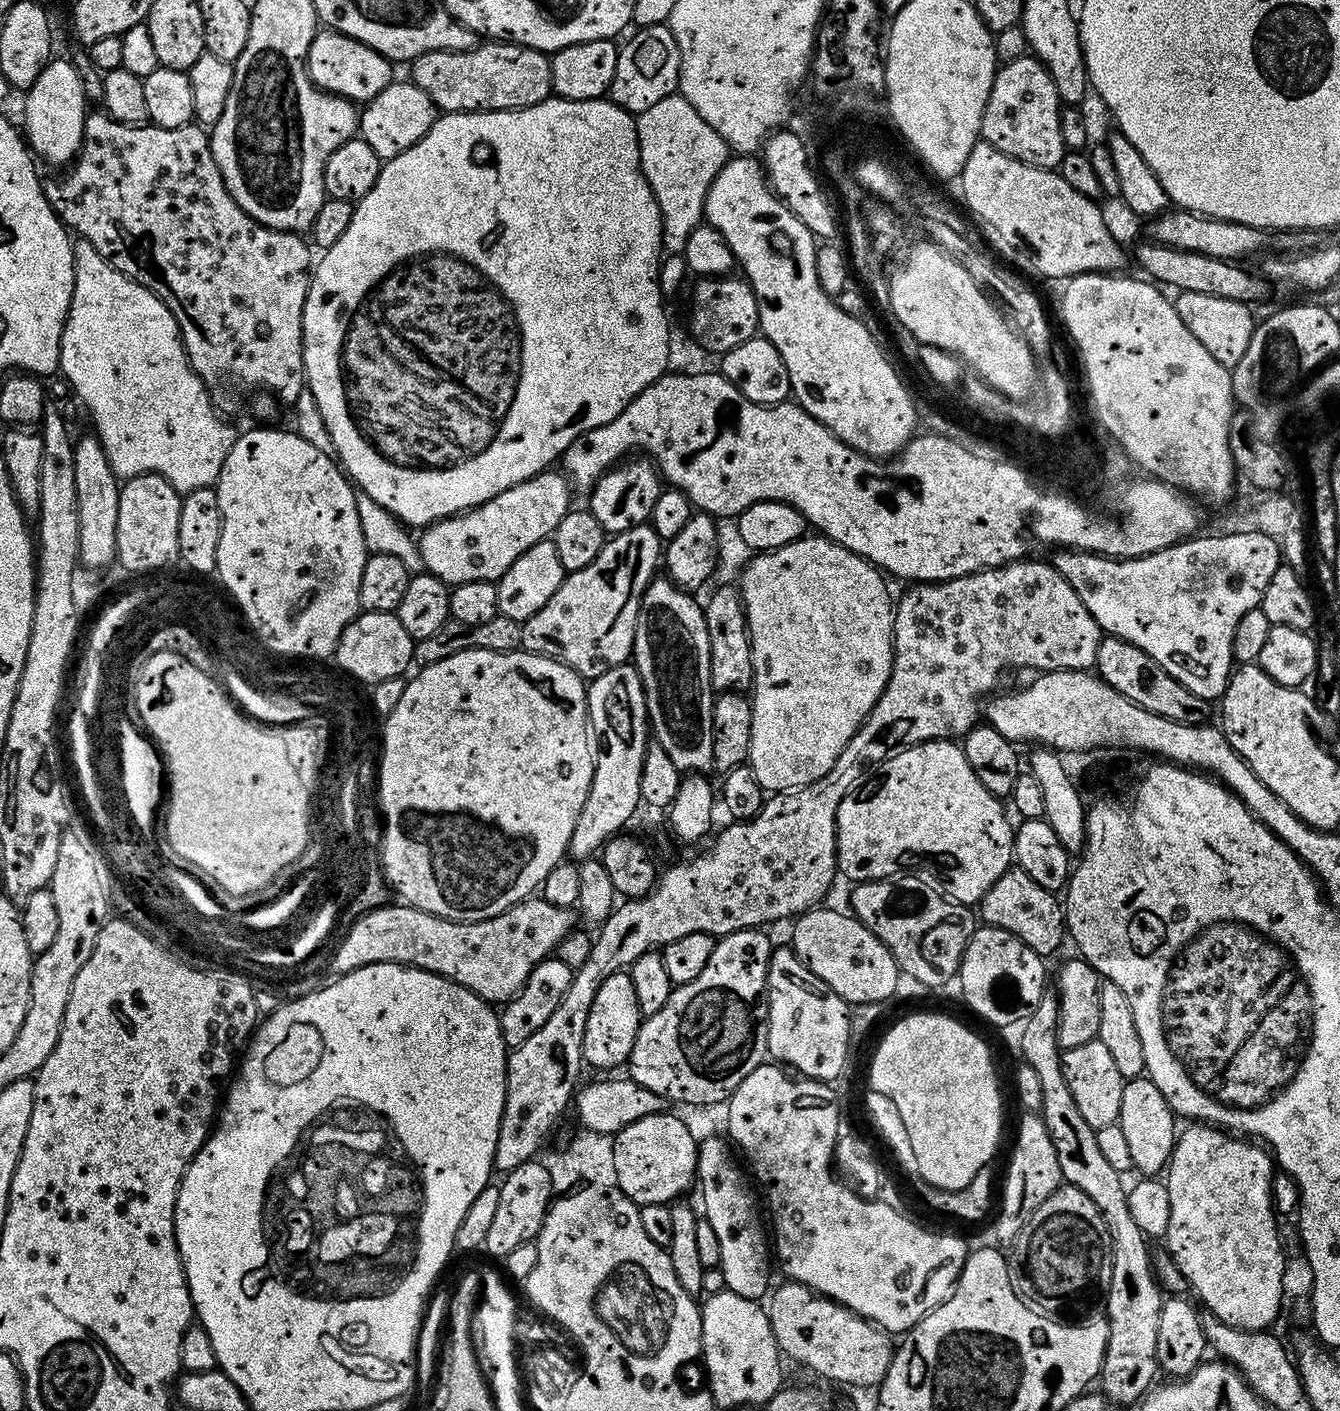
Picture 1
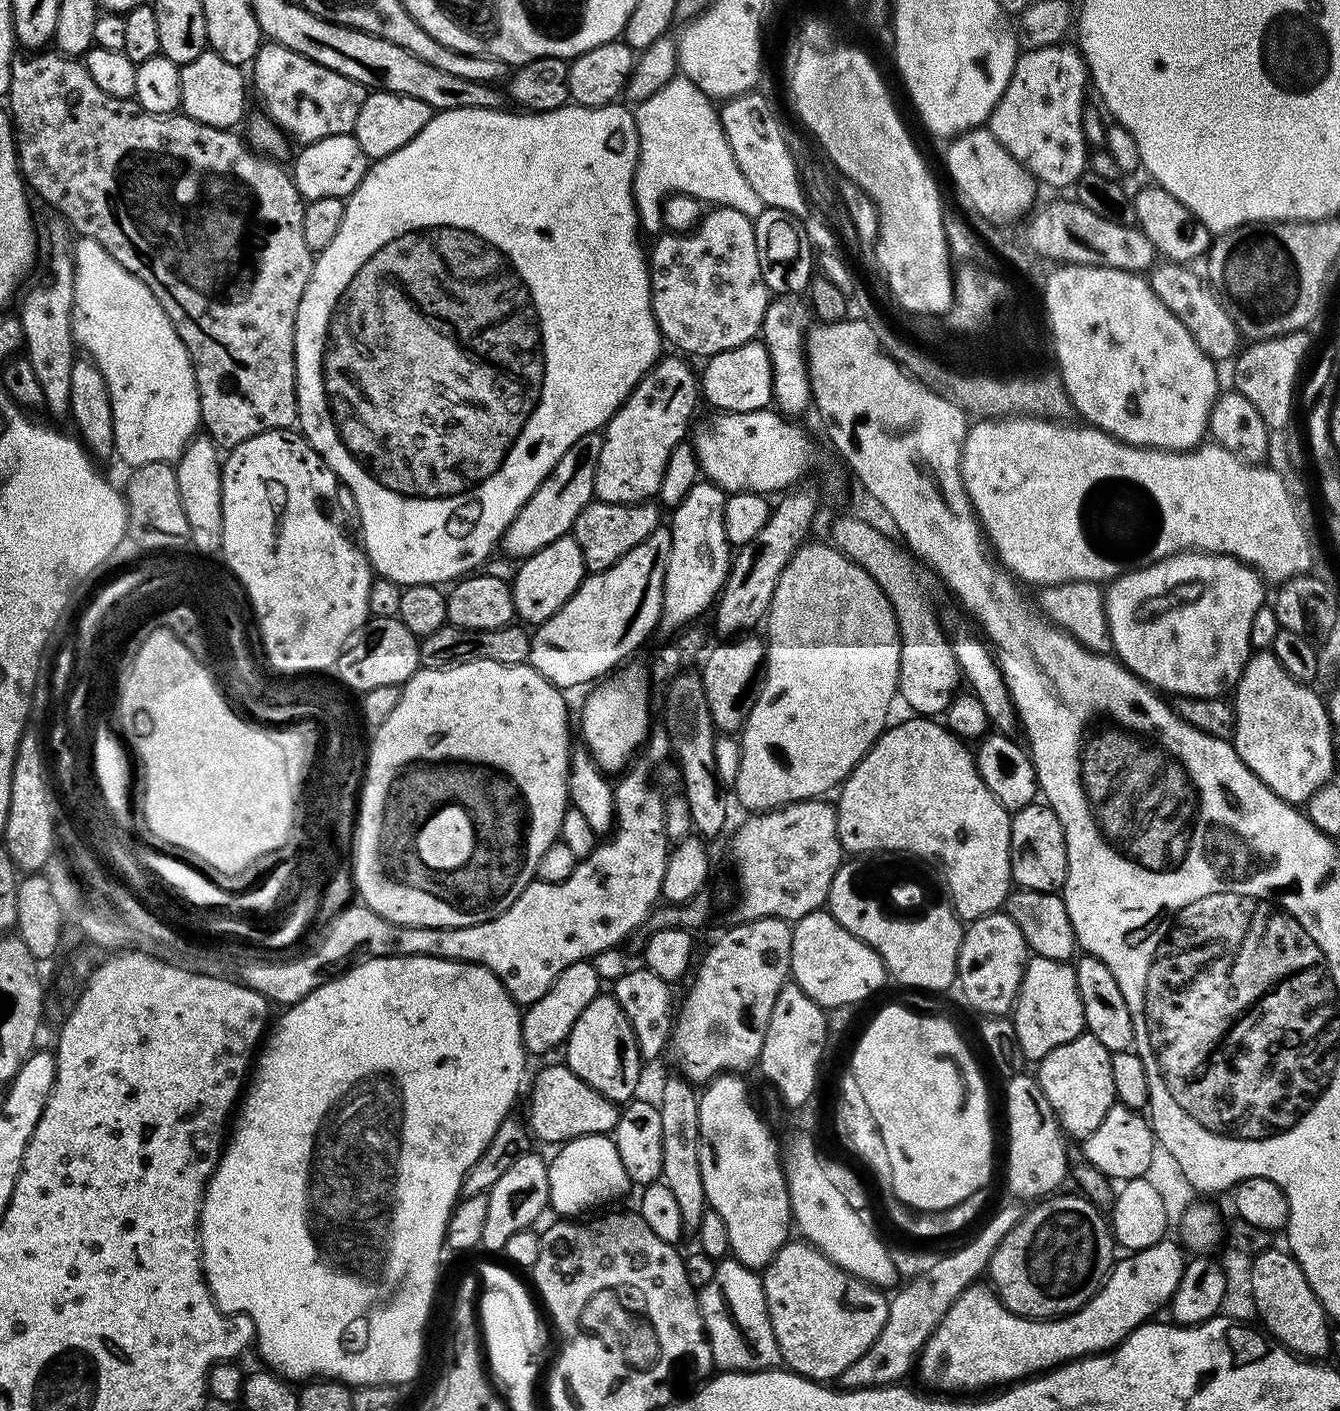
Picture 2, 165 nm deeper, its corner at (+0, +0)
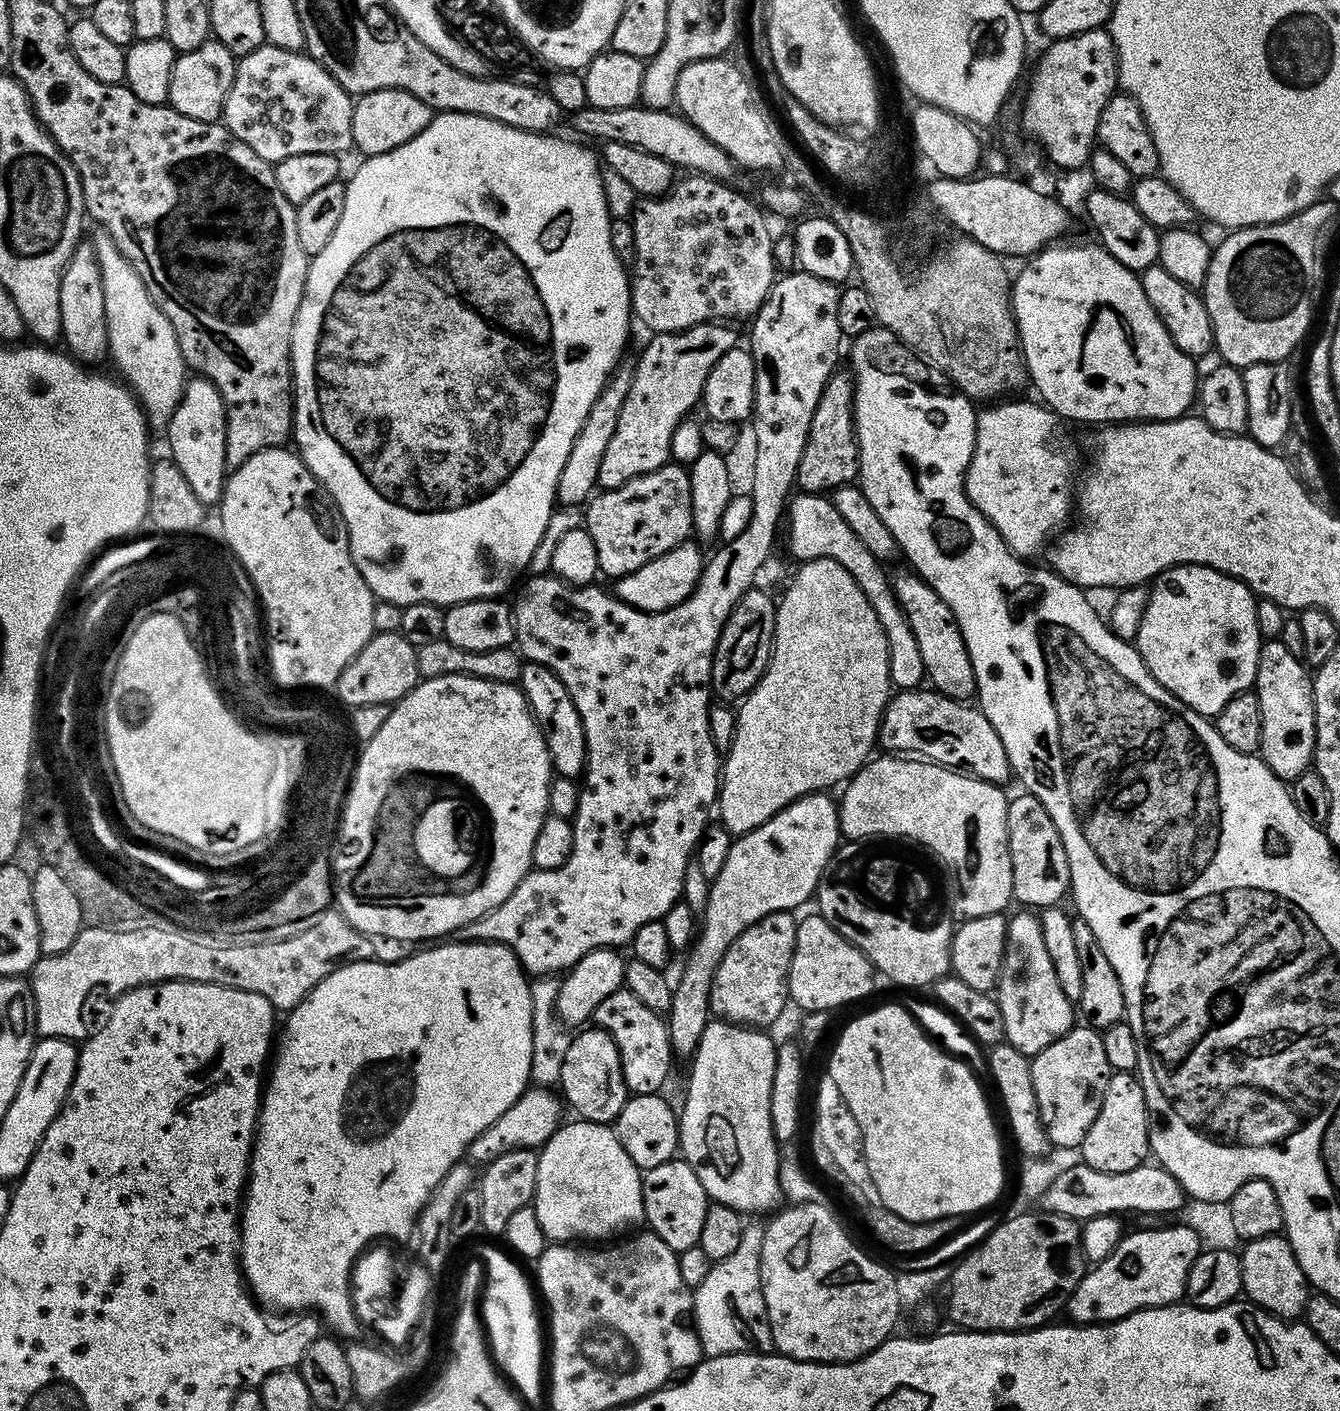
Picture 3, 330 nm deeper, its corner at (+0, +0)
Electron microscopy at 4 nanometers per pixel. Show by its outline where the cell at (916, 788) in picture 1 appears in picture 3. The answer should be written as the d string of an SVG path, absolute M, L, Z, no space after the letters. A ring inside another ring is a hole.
M880 754L869 759L868 763L856 771L856 775L843 785L844 797L839 797L838 807L840 809L840 830L849 841L864 842L867 836L905 836L908 840L917 840L920 844L925 844L932 852L937 852L946 863L952 867L952 872L956 875L956 884L960 887L960 893L950 904L950 911L953 917L961 921L970 918L982 918L986 914L995 912L1003 913L1007 904L1013 903L1012 899L1012 867L1010 866L1010 850L1008 849L1008 827L1006 826L1006 814L1008 813L1009 797L1004 796L1004 788L999 784L991 784L985 780L979 780L977 776L969 776L963 771L955 768L945 768L942 764L933 764L923 758L905 758L900 754Z

